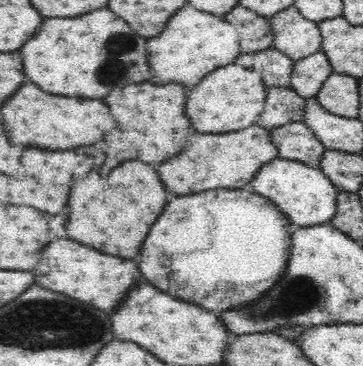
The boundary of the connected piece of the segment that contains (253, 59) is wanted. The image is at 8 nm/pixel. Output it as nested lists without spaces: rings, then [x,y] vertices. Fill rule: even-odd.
[[[275,47],[254,53],[239,53],[234,63],[258,72],[265,87],[289,88],[291,84],[294,60]]]

